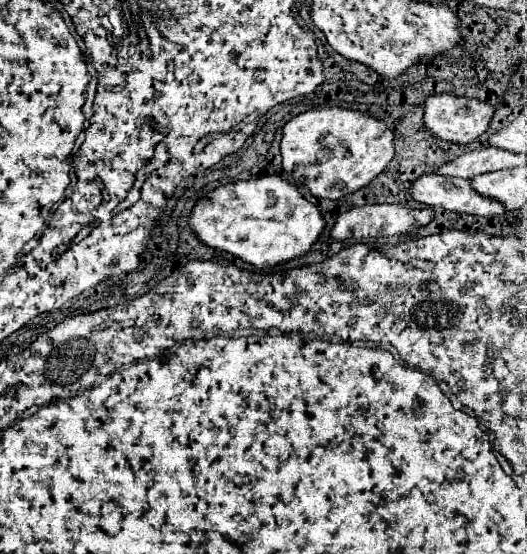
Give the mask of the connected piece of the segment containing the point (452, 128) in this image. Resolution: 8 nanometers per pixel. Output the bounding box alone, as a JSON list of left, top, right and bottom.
[424,94,494,144]

